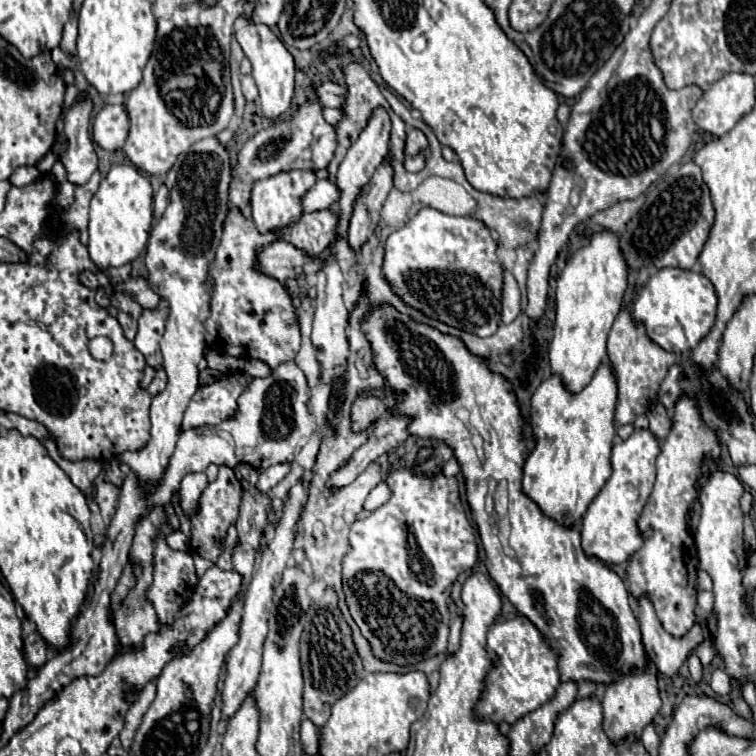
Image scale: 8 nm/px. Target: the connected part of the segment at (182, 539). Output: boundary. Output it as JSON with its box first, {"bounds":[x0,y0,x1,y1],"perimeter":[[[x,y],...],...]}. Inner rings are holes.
{"bounds":[167,531,191,551],"perimeter":[[[175,531],[175,533],[171,533],[171,535],[167,537],[169,547],[171,547],[171,549],[177,549],[177,551],[189,551],[191,545],[187,545],[187,541],[189,541],[189,539],[187,539],[181,531]]]}

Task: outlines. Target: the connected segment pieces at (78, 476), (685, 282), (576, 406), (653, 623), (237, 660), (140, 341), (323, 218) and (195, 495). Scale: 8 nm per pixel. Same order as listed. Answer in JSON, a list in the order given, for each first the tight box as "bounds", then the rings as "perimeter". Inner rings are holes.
[{"bounds":[40,439,103,493],"perimeter":[[[50,439],[40,440],[49,456],[59,465],[63,467],[63,471],[71,477],[71,481],[83,491],[89,493],[91,491],[91,483],[95,481],[95,477],[101,473],[103,463],[101,461],[69,461],[60,456],[56,443]]]},{"bounds":[633,267,717,353],"perimeter":[[[665,267],[659,269],[649,281],[637,291],[633,301],[633,319],[647,329],[647,335],[653,343],[665,351],[687,353],[697,347],[697,343],[713,327],[717,313],[717,295],[707,277],[701,273]],[[661,327],[661,333],[657,329]]]},{"bounds":[523,361,617,527],"perimeter":[[[603,361],[593,381],[577,395],[571,395],[563,387],[561,379],[557,375],[551,375],[539,385],[539,389],[531,397],[529,425],[533,431],[535,447],[529,451],[523,465],[523,493],[539,505],[545,517],[555,519],[563,527],[575,527],[579,523],[589,503],[599,495],[599,491],[611,477],[609,455],[611,455],[611,445],[615,437],[615,427],[613,427],[615,405],[617,405],[617,383],[615,383],[609,361]]]},{"bounds":[637,599,703,677],"perimeter":[[[641,599],[637,603],[637,617],[641,623],[643,645],[647,649],[647,655],[651,657],[651,661],[655,661],[655,667],[663,677],[673,677],[687,661],[689,653],[703,641],[699,627],[695,627],[687,637],[681,639],[669,635],[661,627],[649,599]]]},{"bounds":[221,483,305,721],"perimeter":[[[297,483],[291,489],[285,515],[281,519],[281,525],[277,527],[277,533],[275,533],[273,541],[261,553],[259,571],[253,575],[253,579],[247,585],[247,593],[245,593],[245,601],[243,601],[243,615],[241,615],[241,623],[239,623],[239,643],[227,655],[227,673],[225,673],[225,685],[223,685],[223,695],[221,695],[223,697],[221,713],[223,713],[225,721],[229,721],[239,711],[239,705],[255,689],[259,669],[261,669],[263,641],[265,641],[265,635],[267,635],[267,615],[269,615],[269,609],[271,609],[271,597],[273,597],[275,585],[281,581],[283,569],[287,567],[287,559],[289,559],[291,549],[293,549],[293,527],[299,519],[303,497],[305,497],[303,483]]]},{"bounds":[135,301,169,369],"perimeter":[[[159,301],[159,305],[155,309],[145,309],[139,317],[139,329],[137,329],[137,337],[135,337],[135,347],[143,353],[145,363],[149,367],[163,369],[163,357],[161,357],[161,337],[165,333],[165,321],[167,321],[167,313],[169,313],[169,305],[167,301]]]},{"bounds":[289,211,337,257],"perimeter":[[[315,211],[305,213],[299,223],[295,223],[289,231],[289,243],[297,249],[303,249],[309,257],[319,257],[329,243],[335,239],[337,213],[331,211]]]},{"bounds":[179,473,209,521],"perimeter":[[[189,473],[181,481],[181,487],[179,487],[181,509],[189,521],[191,521],[191,517],[195,517],[195,509],[199,509],[199,497],[207,485],[209,485],[209,481],[207,481],[205,473]]]}]

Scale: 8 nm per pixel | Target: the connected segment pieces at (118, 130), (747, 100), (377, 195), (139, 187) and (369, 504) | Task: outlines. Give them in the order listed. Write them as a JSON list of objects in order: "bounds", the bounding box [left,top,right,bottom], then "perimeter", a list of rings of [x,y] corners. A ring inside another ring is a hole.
[{"bounds":[93,105,129,149],"perimeter":[[[105,105],[93,121],[93,141],[105,149],[121,149],[129,133],[129,119],[123,105]]]},{"bounds":[693,73,755,137],"perimeter":[[[729,73],[703,93],[693,109],[693,121],[699,129],[711,133],[713,137],[723,137],[723,133],[729,133],[739,123],[739,117],[745,117],[751,111],[751,105],[755,105],[753,77],[747,73]]]},{"bounds":[347,159,393,251],"perimeter":[[[385,159],[385,163],[375,171],[371,181],[361,189],[353,205],[353,217],[351,217],[349,235],[347,235],[351,249],[359,251],[367,243],[369,235],[373,235],[381,217],[383,203],[391,189],[393,189],[393,171],[389,161]]]},{"bounds":[89,165,153,269],"perimeter":[[[113,165],[91,199],[89,257],[99,269],[121,267],[133,261],[147,245],[153,219],[153,187],[135,165]]]},{"bounds":[365,483,389,511],"perimeter":[[[379,483],[371,493],[369,493],[369,497],[367,497],[367,501],[365,501],[365,509],[367,511],[375,511],[377,507],[381,507],[385,501],[389,499],[389,487],[385,485],[385,483]]]}]

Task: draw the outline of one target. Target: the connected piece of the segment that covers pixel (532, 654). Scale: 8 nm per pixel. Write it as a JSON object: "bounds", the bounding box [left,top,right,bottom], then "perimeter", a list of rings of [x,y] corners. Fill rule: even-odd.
{"bounds":[473,615,559,723],"perimeter":[[[519,615],[511,621],[493,623],[491,629],[487,631],[487,651],[495,655],[495,661],[493,661],[491,669],[487,671],[487,675],[483,679],[483,691],[481,691],[481,697],[479,697],[479,701],[475,705],[475,711],[473,711],[479,721],[515,723],[523,715],[543,707],[547,701],[551,701],[555,697],[555,691],[557,691],[557,685],[559,685],[557,655],[555,655],[555,651],[551,651],[549,643],[541,637],[541,633],[535,629],[535,625],[529,619]]]}

